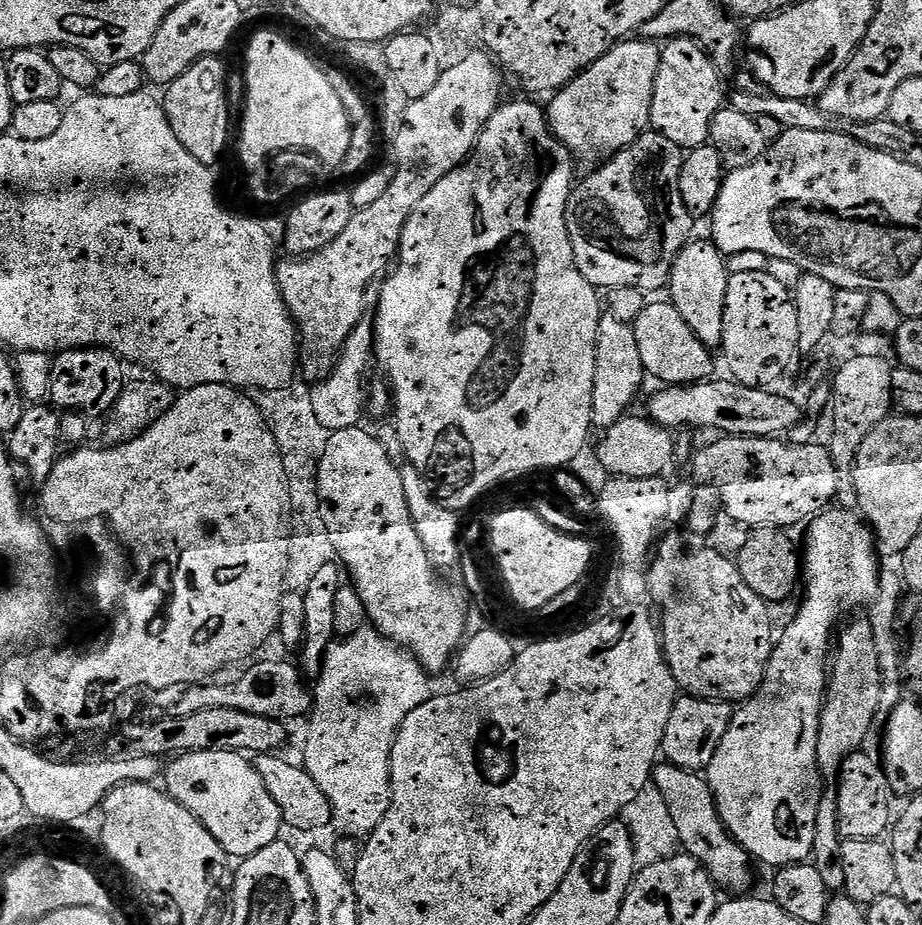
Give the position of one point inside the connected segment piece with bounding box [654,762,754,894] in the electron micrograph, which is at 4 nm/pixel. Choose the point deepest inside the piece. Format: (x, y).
(703, 835)

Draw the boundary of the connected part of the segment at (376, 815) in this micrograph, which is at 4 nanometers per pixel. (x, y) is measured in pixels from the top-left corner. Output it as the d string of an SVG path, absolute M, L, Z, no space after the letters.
M365 626L353 636L337 639L324 655L320 674L314 680L314 703L310 713L312 725L308 728L308 741L304 744L302 767L322 786L322 794L330 798L332 824L344 838L364 838L386 818L392 797L390 762L392 743L406 714L422 706L434 695L429 673L424 671L412 653L387 640L377 628Z

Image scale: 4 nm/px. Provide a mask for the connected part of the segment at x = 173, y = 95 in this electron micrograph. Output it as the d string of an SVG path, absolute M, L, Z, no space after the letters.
M203 56L186 74L167 85L168 93L162 96L164 113L178 142L198 162L209 166L216 166L228 144L228 92L224 89L228 84L228 68L222 61L220 56Z

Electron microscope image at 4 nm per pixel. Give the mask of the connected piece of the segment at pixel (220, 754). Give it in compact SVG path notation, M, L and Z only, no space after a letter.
M206 750L205 752L185 752L177 755L171 761L172 765L167 765L166 771L162 776L162 784L169 796L173 796L175 800L180 803L186 810L190 810L190 814L194 814L194 818L198 818L198 822L202 822L202 826L206 826L208 833L217 840L222 846L222 850L228 853L232 858L243 858L246 856L253 856L258 854L258 850L266 850L266 846L270 846L278 839L281 839L282 833L280 828L285 827L282 814L278 810L278 802L274 802L274 798L270 798L270 790L266 790L266 782L262 782L262 778L258 774L255 763L247 755L239 752L223 752L222 750Z

